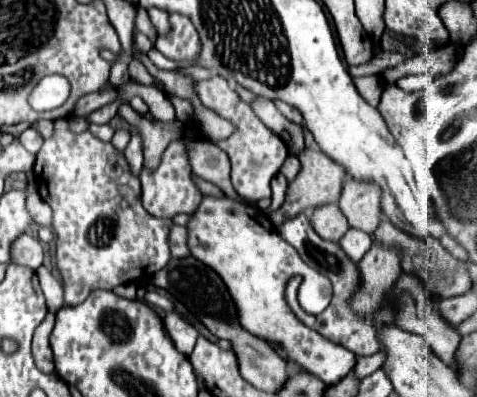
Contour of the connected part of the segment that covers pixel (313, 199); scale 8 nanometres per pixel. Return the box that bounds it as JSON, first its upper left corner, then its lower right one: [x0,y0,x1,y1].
[273,149,347,225]

